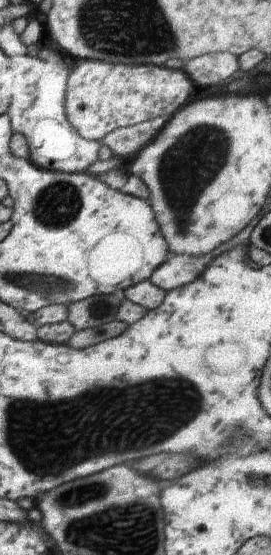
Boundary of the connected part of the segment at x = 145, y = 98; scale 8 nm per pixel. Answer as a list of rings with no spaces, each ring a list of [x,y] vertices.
[[[83,59],[76,62],[68,77],[64,111],[68,123],[80,137],[101,142],[114,129],[133,126],[155,117],[171,118],[179,107],[187,103],[195,89],[196,86],[183,70]]]

